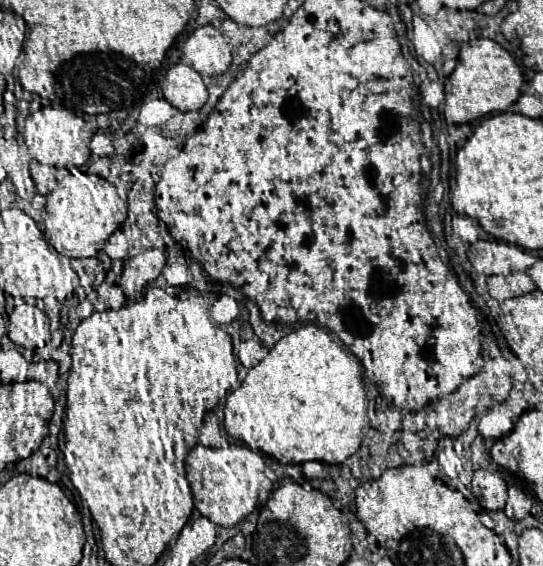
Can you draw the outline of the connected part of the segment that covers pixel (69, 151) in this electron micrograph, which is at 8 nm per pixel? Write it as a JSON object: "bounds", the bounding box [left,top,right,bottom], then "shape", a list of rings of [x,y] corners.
{"bounds":[23,107,89,167],"shape":[[[41,107],[39,111],[33,111],[25,119],[23,127],[23,139],[27,145],[27,153],[45,165],[55,167],[69,167],[69,165],[81,165],[89,159],[87,139],[89,139],[89,125],[75,113],[59,107]]]}

